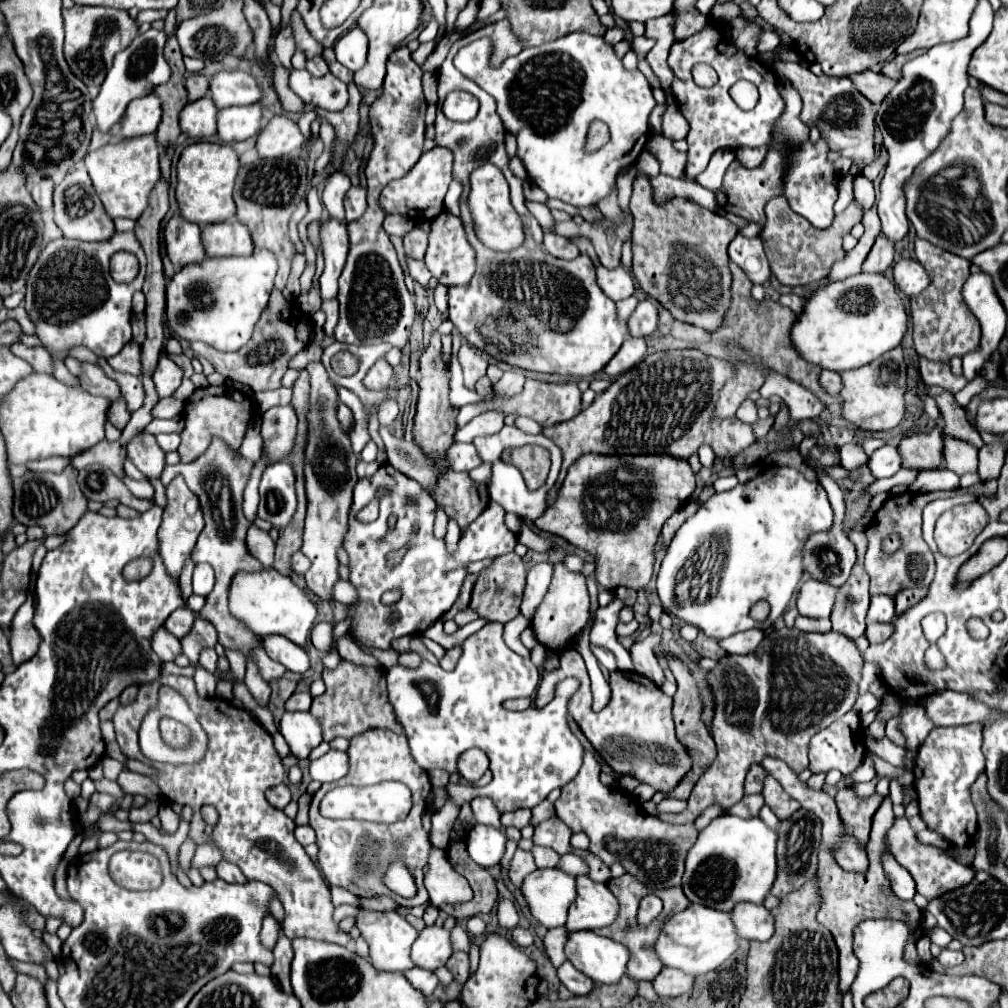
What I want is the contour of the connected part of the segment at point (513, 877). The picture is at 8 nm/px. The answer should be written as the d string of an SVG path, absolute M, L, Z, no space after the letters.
M518 847L516 853L514 853L514 857L512 857L512 861L510 861L510 871L508 871L510 881L512 881L516 887L520 887L520 885L522 885L522 879L524 879L528 873L532 873L532 871L536 871L532 853L530 853L530 851L522 851L522 849Z

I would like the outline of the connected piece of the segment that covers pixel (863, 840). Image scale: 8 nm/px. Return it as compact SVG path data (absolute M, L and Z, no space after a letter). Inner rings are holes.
M840 789L836 795L840 819L844 819L844 827L848 827L848 835L852 835L860 843L860 847L866 847L868 843L870 821L876 809L880 807L880 803L882 797L878 793L874 793L864 801L858 801L850 789Z

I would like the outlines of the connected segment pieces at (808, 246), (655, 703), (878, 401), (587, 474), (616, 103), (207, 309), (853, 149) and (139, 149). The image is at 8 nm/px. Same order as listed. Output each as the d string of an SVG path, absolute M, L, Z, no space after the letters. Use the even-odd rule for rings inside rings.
M774 197L766 205L766 225L762 229L762 241L766 249L766 257L770 261L770 269L774 277L782 285L812 285L820 283L828 277L832 265L840 259L844 259L844 249L842 249L842 237L862 219L862 211L856 203L850 203L850 207L842 213L836 215L834 223L828 229L816 229L812 227L802 215L796 215L786 197Z
M612 671L610 683L612 699L600 713L594 713L590 707L590 691L580 687L568 701L570 715L614 773L630 775L668 797L692 767L688 749L676 739L672 697L664 695L656 683L636 671Z
M896 347L872 363L842 371L842 411L840 417L862 431L894 429L904 417L904 391L906 391L906 363L902 349Z
M584 455L570 469L558 499L548 511L536 519L536 527L566 539L570 545L580 547L596 559L596 581L604 589L620 585L642 589L648 585L654 567L654 547L660 537L662 525L674 515L696 489L696 477L688 461L670 455Z
M572 33L552 43L528 47L522 53L508 57L500 65L500 69L492 69L488 65L490 53L490 41L478 39L458 51L458 55L454 57L454 65L496 99L498 115L506 131L516 137L516 157L522 161L528 179L536 183L548 197L562 199L574 207L596 205L610 193L618 173L622 169L628 169L646 145L648 115L656 107L646 77L640 71L626 71L614 49L606 45L602 37L590 33ZM592 119L600 119L610 127L610 141L594 153L584 153L588 123Z
M258 249L250 257L206 257L202 263L182 267L182 271L178 271L166 287L166 325L172 333L188 343L204 341L218 351L236 351L244 347L244 343L248 343L252 337L254 325L258 323L258 317L268 303L276 269L276 257L270 251Z
M776 63L776 71L790 79L790 83L800 93L804 107L800 119L804 125L818 127L830 151L838 151L850 161L872 161L874 159L874 109L864 95L856 91L850 79L846 77L826 77L814 75L800 63Z
M144 135L134 139L122 139L118 143L108 143L86 155L84 161L90 173L92 185L100 201L104 203L106 213L112 219L116 217L138 219L144 213L144 209L148 207L148 195L160 177L158 153L160 151L154 135Z

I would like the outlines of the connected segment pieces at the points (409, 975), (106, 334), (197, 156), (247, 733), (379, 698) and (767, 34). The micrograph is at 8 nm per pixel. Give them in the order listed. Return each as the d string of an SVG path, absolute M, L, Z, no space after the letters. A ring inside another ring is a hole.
M420 967L406 971L404 977L412 983L412 987L416 987L426 997L430 997L434 993L434 989L438 987L438 977L432 971L426 971L426 969L420 969Z
M116 233L112 239L100 241L100 243L84 243L84 241L74 241L66 237L50 241L38 255L38 261L34 263L26 281L26 311L36 327L38 339L48 349L48 353L60 361L64 361L68 357L68 351L78 345L88 347L90 351L94 351L98 357L104 357L104 359L110 359L116 353L120 353L122 347L132 339L132 329L130 329L132 295L134 291L142 289L144 273L146 273L146 255L140 249L140 243L134 237L134 233ZM122 249L136 249L136 257L140 263L138 277L130 283L116 283L108 269L110 257Z
M194 143L188 145L178 159L178 185L176 201L180 215L196 225L224 223L236 215L236 205L232 199L234 179L238 173L238 155L230 145L224 143Z
M162 675L158 681L142 685L138 691L138 699L132 705L118 707L114 719L116 741L122 753L128 759L138 759L146 765L156 767L160 773L154 779L160 785L160 791L166 799L190 805L194 809L194 817L190 821L190 835L196 845L204 843L208 837L204 835L204 821L200 817L200 807L212 805L218 811L218 823L212 831L212 841L222 849L224 859L238 865L248 879L256 879L268 883L282 901L284 921L282 933L288 939L310 937L336 945L346 945L350 941L348 933L340 931L340 927L332 919L332 901L330 889L324 881L322 873L316 869L312 859L306 855L304 847L294 837L294 821L286 817L284 811L274 809L264 793L266 789L280 785L286 777L280 757L276 755L270 733L254 719L252 713L230 705L220 697L200 697L192 677L180 675ZM164 683L176 683L176 691L184 695L190 703L190 709L202 723L202 729L208 735L206 755L194 765L172 765L172 763L156 763L146 759L138 747L138 729L144 715L152 709L156 691Z
M342 661L338 669L324 669L322 679L326 683L326 693L316 697L310 713L320 719L324 741L332 741L334 737L352 739L354 735L360 735L374 727L384 727L396 733L402 733L404 729L400 723L396 723L396 715L392 715L392 705L388 703L386 693L386 677L378 669L368 667L356 667L348 661Z
M762 27L762 29L764 31L762 31L760 41L758 41L758 51L760 53L770 53L780 45L780 37L776 35L776 31L772 27Z

